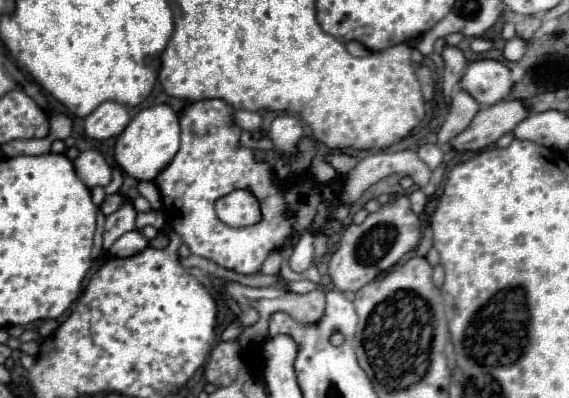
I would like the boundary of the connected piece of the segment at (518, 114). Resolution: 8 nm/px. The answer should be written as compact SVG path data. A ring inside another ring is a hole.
M500 101L496 105L484 107L476 113L468 129L464 129L458 137L450 141L450 145L458 151L480 151L484 147L494 145L504 133L512 131L522 119L530 115L530 109L524 101Z

